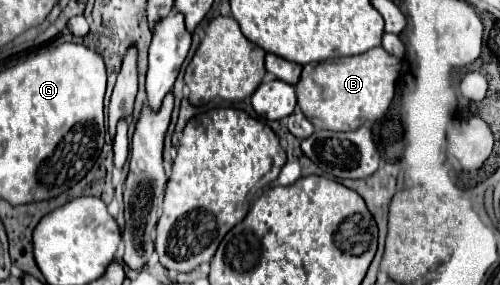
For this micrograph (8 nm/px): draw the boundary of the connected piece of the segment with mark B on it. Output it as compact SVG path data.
M374 48L358 56L318 62L316 66L306 64L302 68L300 82L296 84L298 106L314 128L348 132L372 124L388 110L394 98L398 72L400 60L390 56L384 48Z

